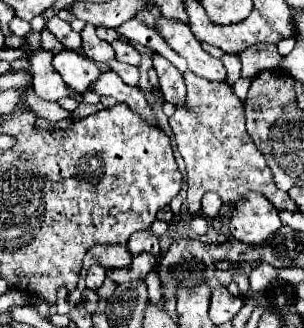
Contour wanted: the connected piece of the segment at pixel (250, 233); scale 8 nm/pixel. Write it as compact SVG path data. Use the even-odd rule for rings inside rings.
M247 193L233 205L229 231L237 241L259 245L267 241L281 227L281 219L273 203L259 193Z

